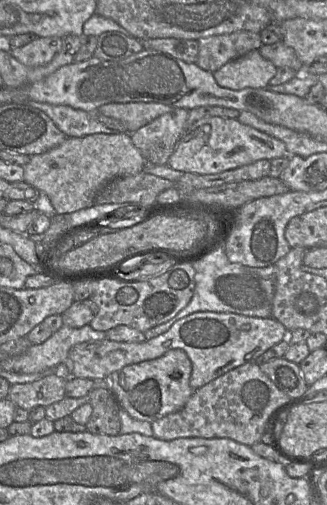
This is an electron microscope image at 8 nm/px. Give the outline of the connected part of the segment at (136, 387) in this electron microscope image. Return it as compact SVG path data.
M172 349L157 359L127 365L104 380L131 417L152 423L184 407L195 391L190 386L191 372L192 364L186 352Z

